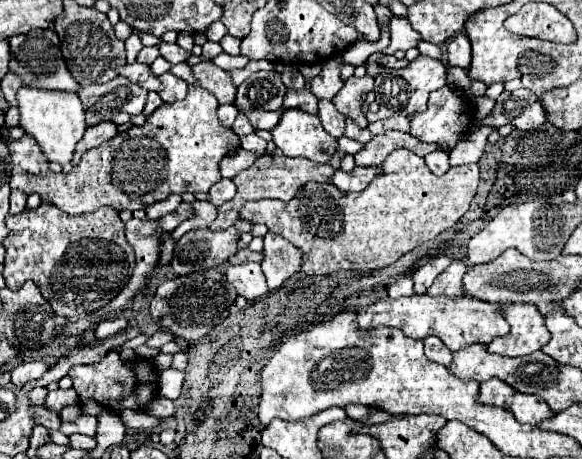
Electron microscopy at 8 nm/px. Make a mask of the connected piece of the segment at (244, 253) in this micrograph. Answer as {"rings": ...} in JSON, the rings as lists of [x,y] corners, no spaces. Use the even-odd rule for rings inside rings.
{"rings":[[[241,248],[235,256],[229,258],[229,264],[245,264],[245,262],[261,262],[263,252],[253,252],[249,248]]]}

